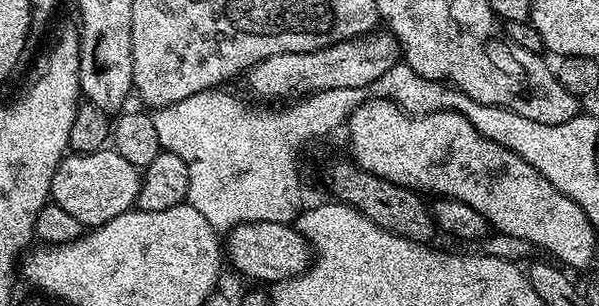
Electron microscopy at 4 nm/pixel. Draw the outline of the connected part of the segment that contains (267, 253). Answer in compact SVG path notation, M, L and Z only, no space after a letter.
M251 221L230 229L225 236L225 256L243 276L251 280L264 280L264 285L274 286L280 280L300 276L312 263L313 249L298 227L281 222Z

